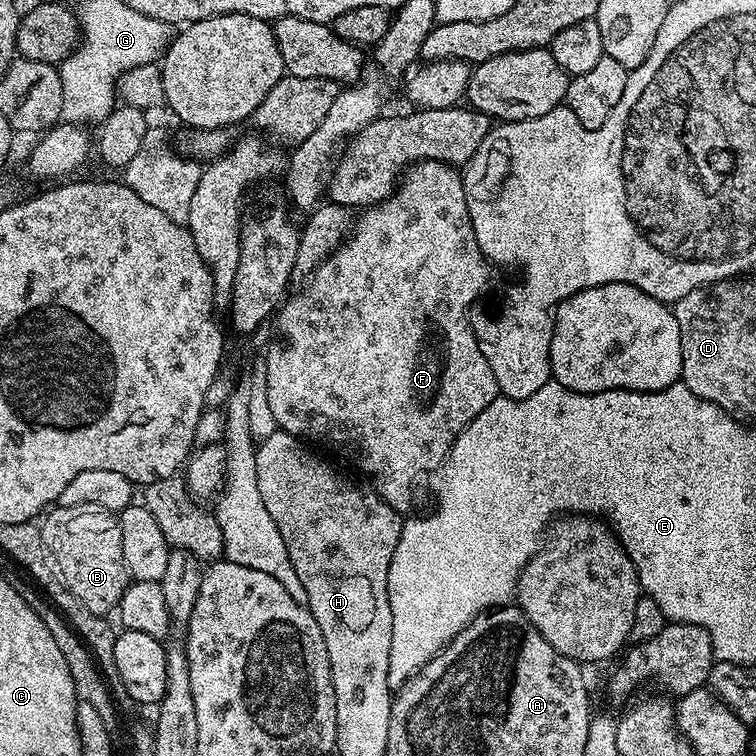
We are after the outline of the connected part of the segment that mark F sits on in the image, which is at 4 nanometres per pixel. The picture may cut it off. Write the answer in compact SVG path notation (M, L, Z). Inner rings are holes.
M419 160L404 173L396 191L388 199L359 213L354 231L324 263L317 266L307 281L308 288L302 289L297 296L289 295L279 309L280 332L284 340L276 340L269 346L266 359L266 395L270 398L270 410L274 414L277 429L288 432L301 442L312 446L321 444L345 456L358 471L365 472L372 479L371 487L395 512L408 514L412 508L412 483L416 476L423 472L435 473L462 429L471 420L478 418L478 414L482 414L482 410L486 410L486 406L490 406L490 402L494 402L498 395L494 370L488 365L482 340L476 337L472 320L468 317L472 303L488 284L488 268L489 261L485 260L478 246L478 238L474 238L474 226L466 206L463 175L453 165L443 164L441 160Z

